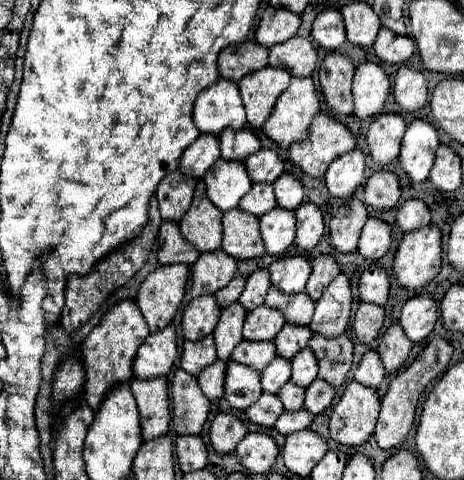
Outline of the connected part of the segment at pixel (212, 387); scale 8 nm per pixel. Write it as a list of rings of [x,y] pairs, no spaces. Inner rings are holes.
[[[215,360],[211,366],[207,366],[207,370],[203,370],[203,374],[197,376],[201,390],[203,390],[203,394],[209,400],[215,400],[215,398],[221,398],[223,396],[225,370],[227,370],[227,362]]]

